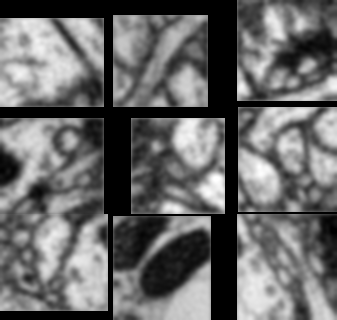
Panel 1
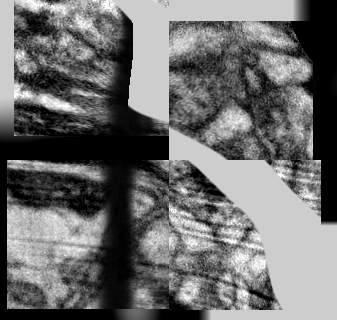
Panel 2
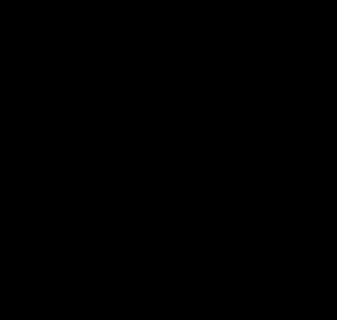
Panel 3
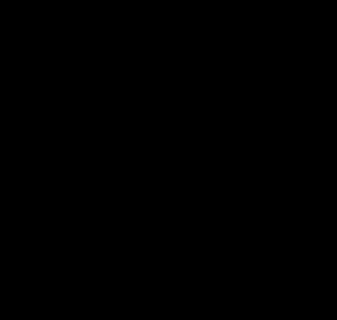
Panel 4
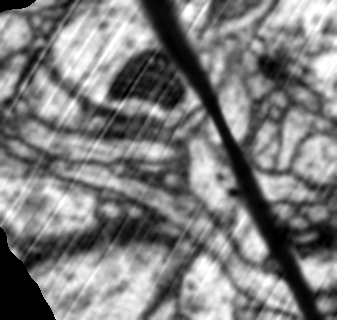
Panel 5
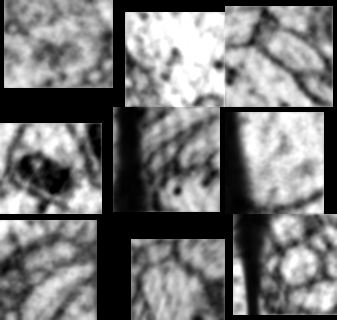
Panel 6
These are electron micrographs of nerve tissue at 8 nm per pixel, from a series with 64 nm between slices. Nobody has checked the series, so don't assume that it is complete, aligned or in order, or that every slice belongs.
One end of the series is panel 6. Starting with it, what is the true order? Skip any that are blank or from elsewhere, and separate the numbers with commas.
6, 5, 1, 2

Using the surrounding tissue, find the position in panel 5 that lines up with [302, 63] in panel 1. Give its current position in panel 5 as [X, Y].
[292, 228]

